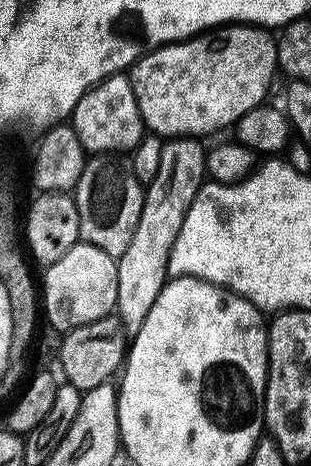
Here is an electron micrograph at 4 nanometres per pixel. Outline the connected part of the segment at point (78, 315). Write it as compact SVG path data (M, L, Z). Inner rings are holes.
M78 243L72 245L55 264L48 266L43 281L43 317L50 321L60 331L68 331L91 323L100 317L108 317L117 307L117 263L115 258L107 255L107 251L99 251L99 247Z

